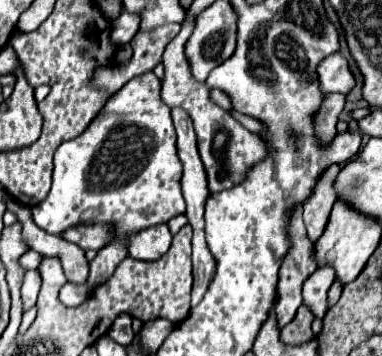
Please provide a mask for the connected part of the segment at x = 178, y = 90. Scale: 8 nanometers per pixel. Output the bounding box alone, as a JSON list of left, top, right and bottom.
[161,18,267,192]

